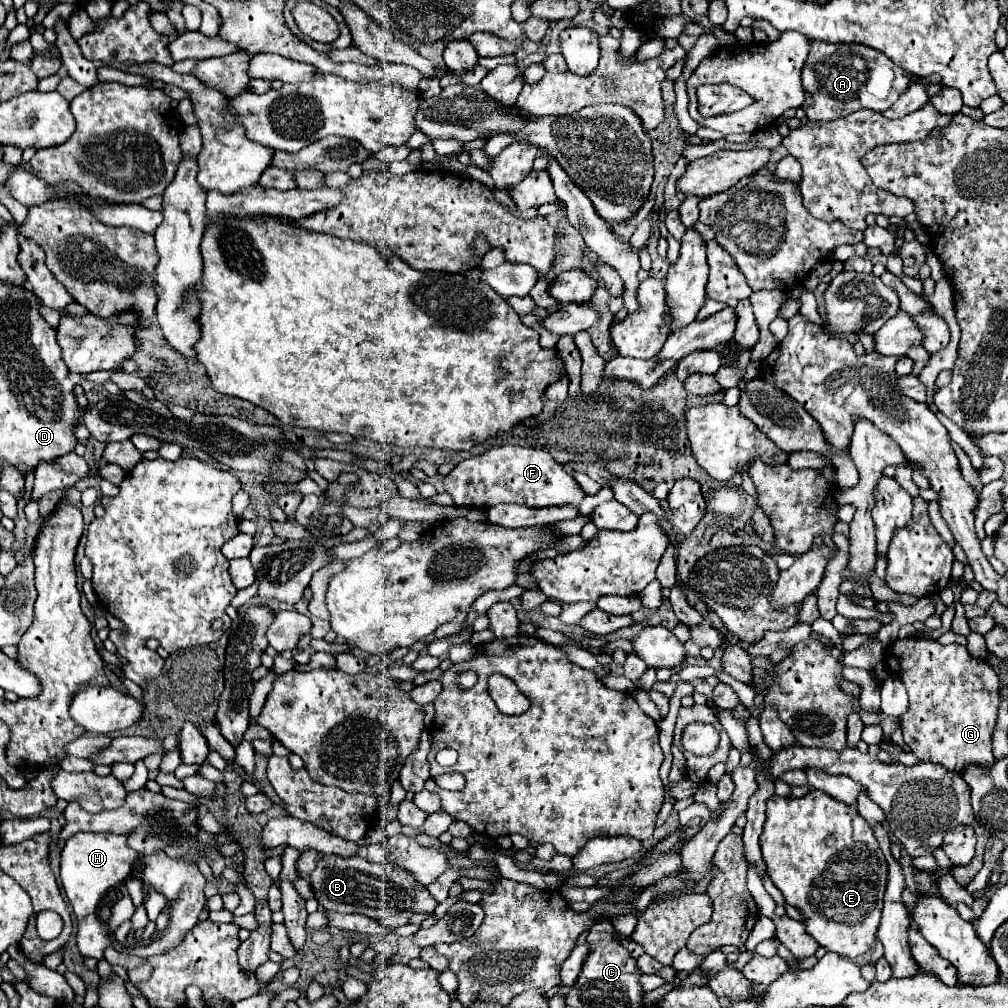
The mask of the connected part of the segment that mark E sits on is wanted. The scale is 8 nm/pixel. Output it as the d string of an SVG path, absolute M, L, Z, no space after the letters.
M811 790L803 798L773 796L767 806L767 820L761 834L761 854L769 878L781 890L785 902L799 910L807 932L819 946L845 958L863 956L873 946L885 894L887 866L877 840L873 838L871 826L859 816L855 806L837 802L819 790Z

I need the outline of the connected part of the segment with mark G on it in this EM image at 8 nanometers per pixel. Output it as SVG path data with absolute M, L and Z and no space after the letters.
M903 638L899 640L899 650L893 650L893 646L895 644L887 646L885 650L885 666L893 674L901 672L901 682L905 684L909 694L909 708L901 716L901 728L903 740L911 748L911 752L921 760L931 760L953 772L961 772L965 766L971 764L991 768L993 766L991 734L999 710L999 682L993 668L985 660L973 658L967 652L967 648L959 644L943 646L927 638Z

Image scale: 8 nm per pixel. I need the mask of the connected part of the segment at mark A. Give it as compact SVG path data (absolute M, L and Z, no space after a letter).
M811 42L809 56L801 70L801 84L805 90L803 108L809 120L829 122L861 108L875 112L887 110L911 84L913 76L889 62L885 54L861 44L829 44Z

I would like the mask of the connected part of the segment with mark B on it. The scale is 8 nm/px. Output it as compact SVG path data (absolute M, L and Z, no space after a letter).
M325 854L317 862L317 868L311 872L309 884L313 888L313 896L319 902L319 906L341 914L381 912L381 914L371 914L369 918L385 918L393 914L411 916L415 912L433 914L437 906L437 900L429 894L429 890L425 890L425 886L417 886L417 882L413 882L413 876L405 868L397 864L369 862L361 856L343 858L337 854Z

